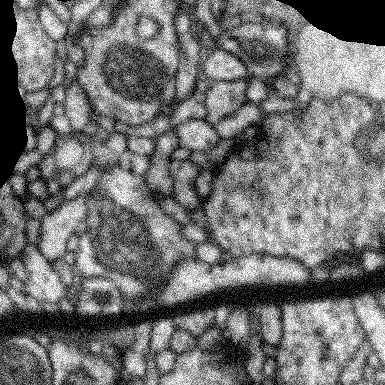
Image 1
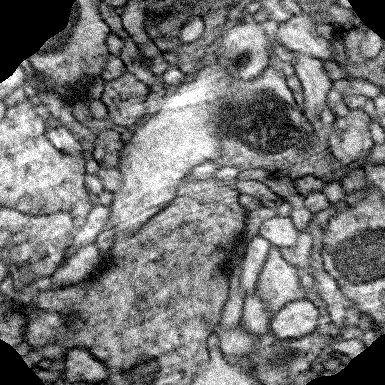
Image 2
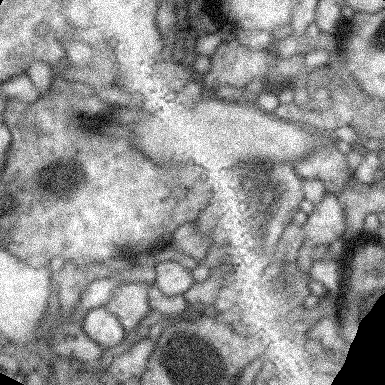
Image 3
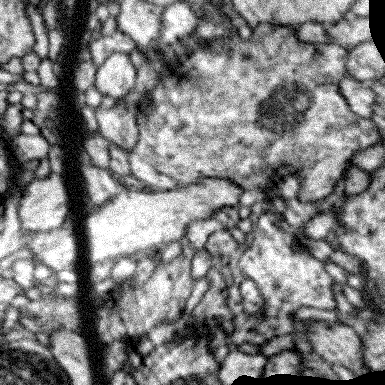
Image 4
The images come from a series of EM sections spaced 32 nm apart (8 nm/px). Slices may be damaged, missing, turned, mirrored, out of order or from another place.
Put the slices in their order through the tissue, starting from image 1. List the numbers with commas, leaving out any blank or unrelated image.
1, 2, 3, 4

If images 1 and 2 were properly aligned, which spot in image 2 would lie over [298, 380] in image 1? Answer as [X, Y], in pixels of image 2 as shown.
[13, 122]

